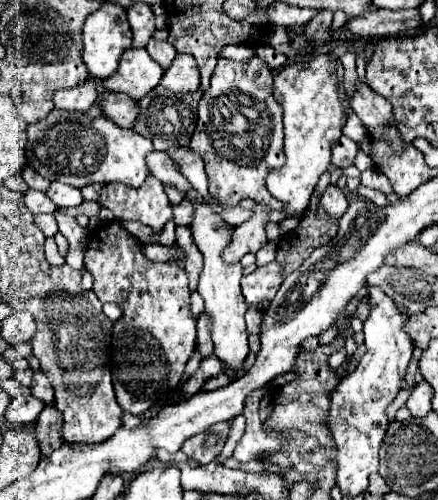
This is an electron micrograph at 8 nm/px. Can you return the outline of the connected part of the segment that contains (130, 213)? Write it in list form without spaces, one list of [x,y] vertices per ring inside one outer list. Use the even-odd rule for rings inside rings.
[[[148,175],[148,179],[136,189],[124,187],[122,183],[108,183],[102,187],[98,203],[108,207],[118,221],[134,219],[148,225],[156,233],[160,233],[164,222],[173,217],[164,186],[154,179],[154,175]]]

